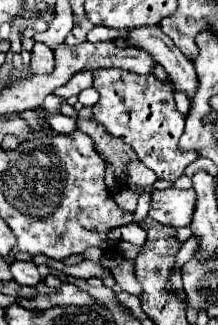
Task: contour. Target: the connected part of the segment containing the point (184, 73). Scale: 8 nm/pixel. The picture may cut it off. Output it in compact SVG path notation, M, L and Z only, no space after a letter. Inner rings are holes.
M136 27L130 31L130 37L124 39L130 45L138 45L140 49L148 51L170 75L176 91L186 93L186 97L192 103L192 97L198 89L198 79L194 65L188 57L184 57L182 51L162 33L158 27Z

